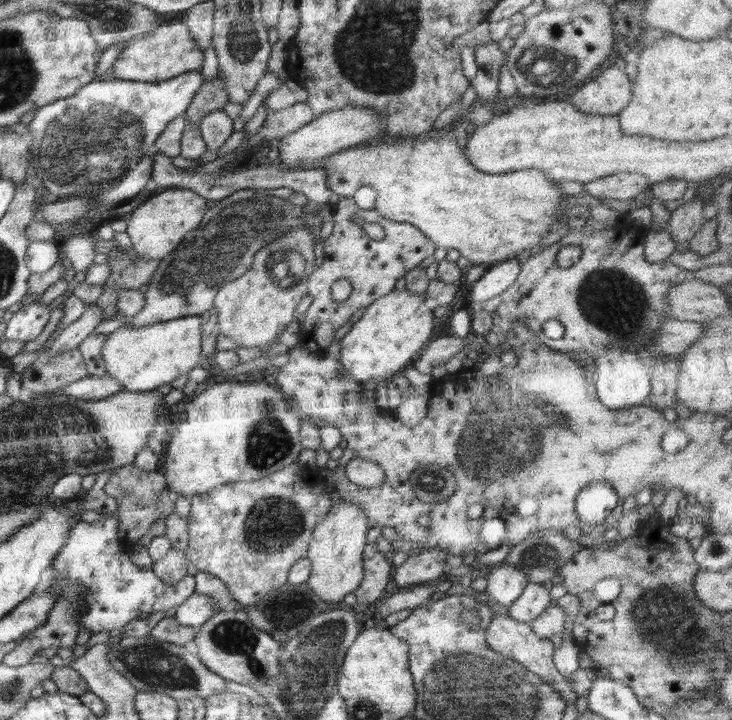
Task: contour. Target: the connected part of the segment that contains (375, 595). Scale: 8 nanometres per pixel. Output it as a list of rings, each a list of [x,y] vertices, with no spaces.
[[[377,543],[365,546],[363,552],[364,576],[362,582],[356,587],[354,594],[357,602],[366,604],[380,598],[386,584],[390,580],[391,564],[386,561],[384,554],[378,551]]]

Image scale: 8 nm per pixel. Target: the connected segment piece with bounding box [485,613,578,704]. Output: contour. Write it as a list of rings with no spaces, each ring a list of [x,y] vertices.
[[[494,613],[488,628],[485,632],[487,645],[495,651],[502,653],[506,658],[510,658],[520,663],[529,672],[540,677],[542,681],[552,686],[556,692],[562,696],[566,704],[574,704],[578,700],[577,694],[572,690],[570,681],[564,679],[553,663],[553,645],[547,638],[540,638],[532,632],[529,623],[523,623],[508,615]]]

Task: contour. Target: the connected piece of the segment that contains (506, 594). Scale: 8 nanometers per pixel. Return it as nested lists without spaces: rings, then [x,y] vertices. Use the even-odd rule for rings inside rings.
[[[498,564],[486,576],[488,584],[485,591],[498,604],[509,607],[522,594],[524,587],[529,583],[525,572],[513,566]]]

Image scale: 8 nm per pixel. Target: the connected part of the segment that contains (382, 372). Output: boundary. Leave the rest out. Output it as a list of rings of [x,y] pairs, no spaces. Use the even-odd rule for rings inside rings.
[[[392,289],[365,307],[364,316],[333,349],[345,376],[362,385],[377,378],[392,378],[412,363],[412,357],[430,341],[434,330],[433,308],[425,294],[412,294],[407,289]]]

